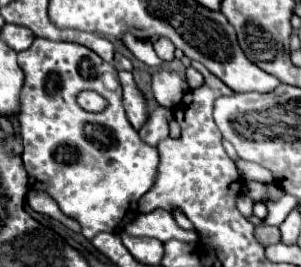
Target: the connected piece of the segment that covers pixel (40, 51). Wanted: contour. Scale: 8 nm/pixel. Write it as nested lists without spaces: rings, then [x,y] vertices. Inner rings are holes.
[[[35,38],[29,50],[19,52],[19,66],[25,74],[25,84],[21,88],[21,108],[17,112],[17,120],[23,136],[21,158],[27,170],[29,188],[47,192],[59,204],[63,214],[69,214],[69,218],[81,224],[81,234],[89,240],[99,232],[119,232],[121,218],[125,228],[125,224],[139,214],[139,198],[155,184],[159,154],[157,148],[145,144],[137,130],[127,122],[115,66],[103,62],[93,50],[81,44],[53,42],[47,38]],[[109,72],[113,72],[113,90],[103,84],[103,76]],[[83,90],[99,92],[109,100],[109,106],[99,114],[85,112],[77,104],[77,94]]]

